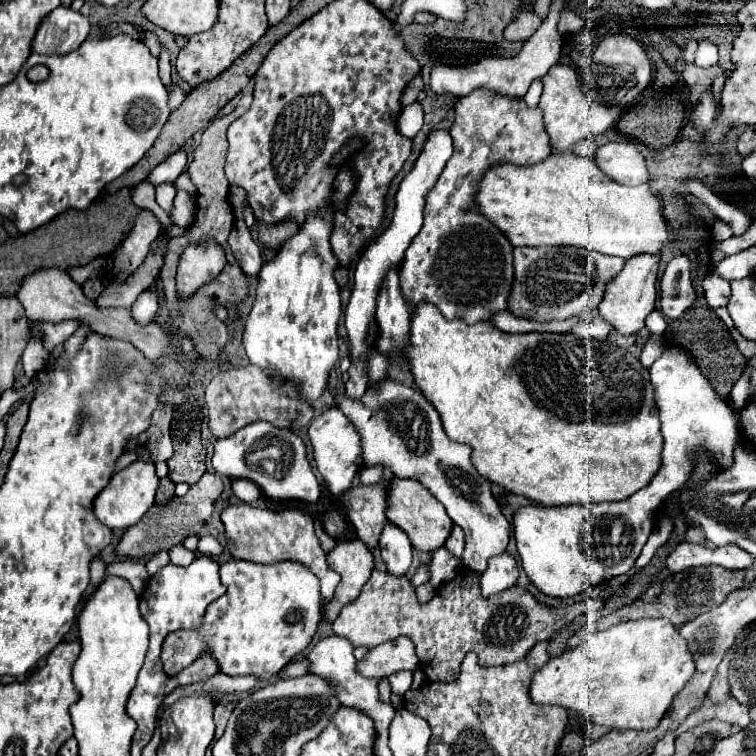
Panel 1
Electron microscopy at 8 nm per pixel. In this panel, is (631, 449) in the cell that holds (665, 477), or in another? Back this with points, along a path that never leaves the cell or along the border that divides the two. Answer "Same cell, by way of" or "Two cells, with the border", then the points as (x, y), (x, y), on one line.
Two cells, with the border (574, 505), (624, 501), (649, 484), (649, 481), (661, 468), (664, 445), (658, 408), (653, 404)

